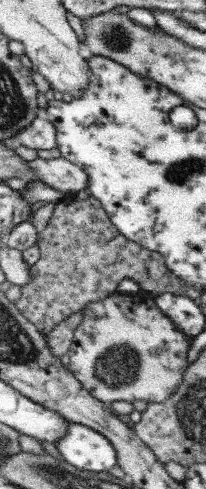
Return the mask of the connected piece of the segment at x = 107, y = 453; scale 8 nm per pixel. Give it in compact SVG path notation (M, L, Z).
M72 422L56 447L67 463L85 471L109 472L117 463L116 451L104 435Z

